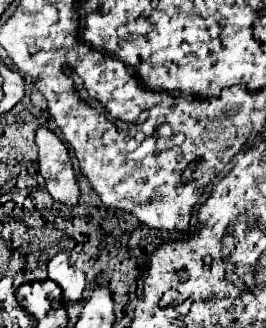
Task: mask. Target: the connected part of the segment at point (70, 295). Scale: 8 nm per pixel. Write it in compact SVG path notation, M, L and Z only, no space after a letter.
M58 252L48 262L48 278L60 286L66 302L82 300L82 292L86 288L86 276L82 270L72 268L68 264L68 252Z

